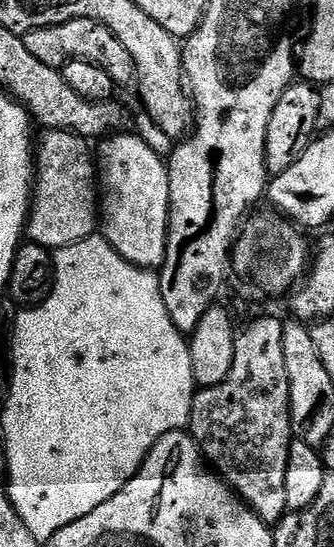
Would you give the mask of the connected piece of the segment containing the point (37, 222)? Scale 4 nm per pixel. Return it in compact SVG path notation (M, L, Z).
M48 129L37 141L35 155L35 180L31 195L31 211L27 214L25 237L28 242L49 250L64 249L73 243L96 236L101 221L101 198L97 184L96 154L86 137L79 137L67 129Z

